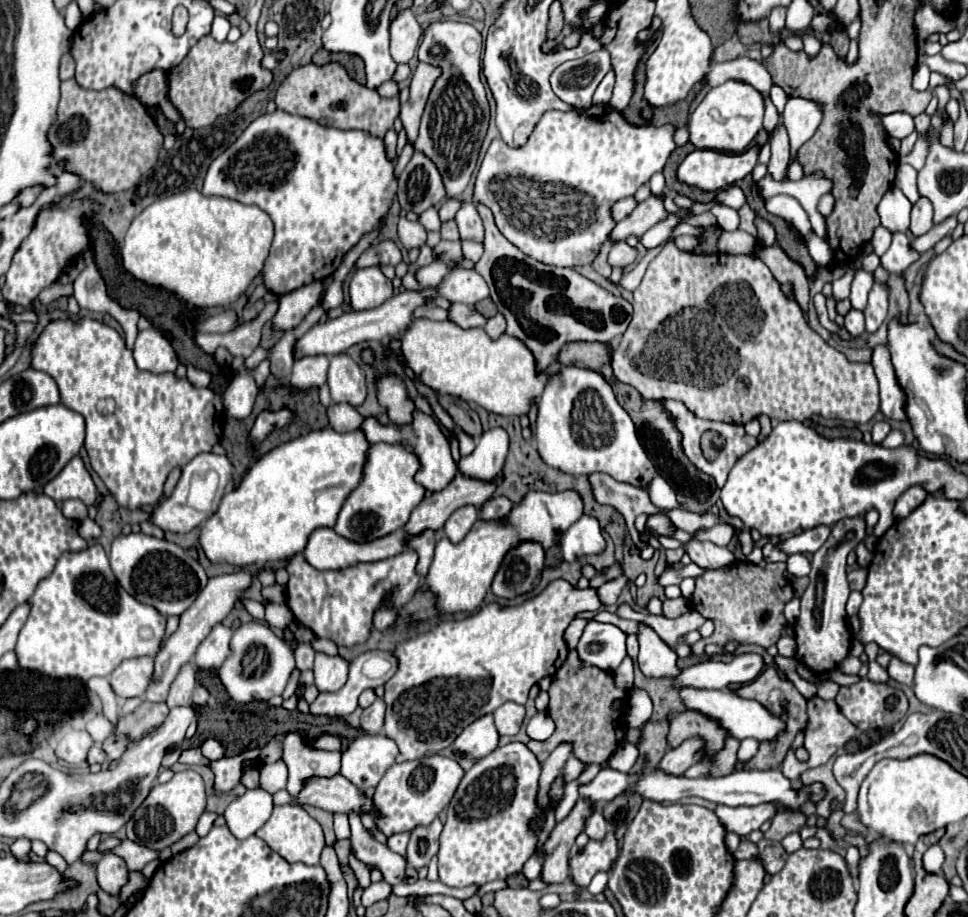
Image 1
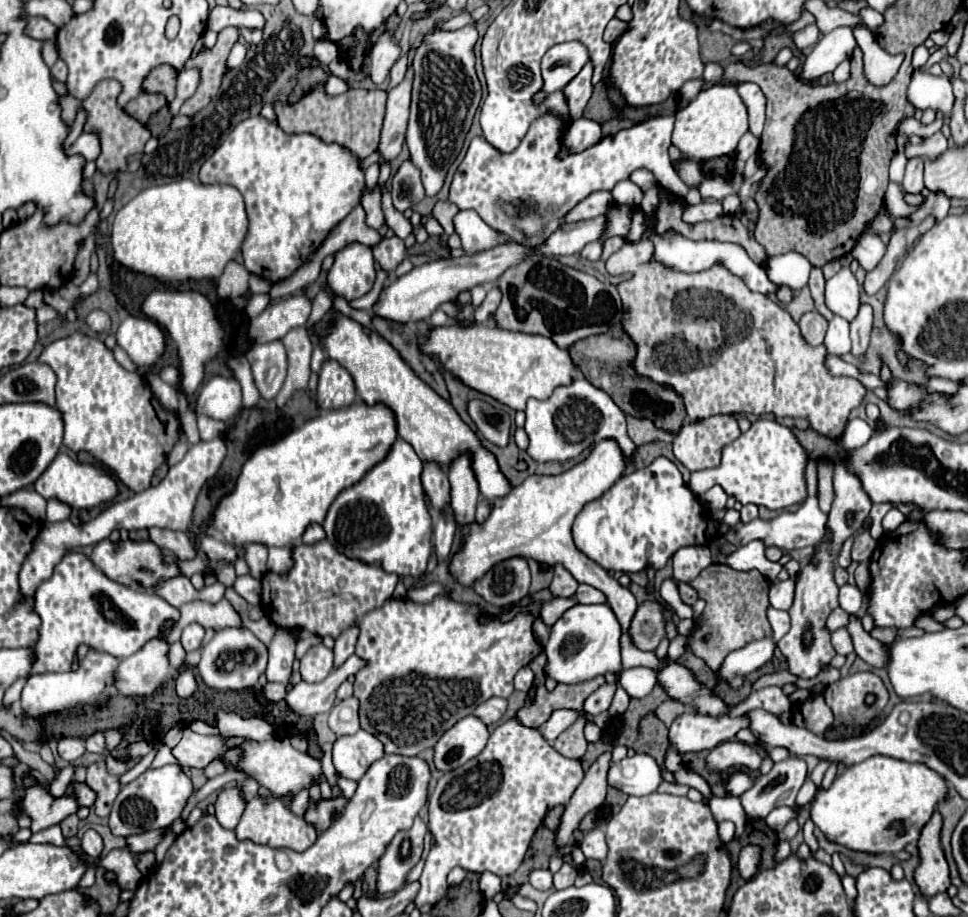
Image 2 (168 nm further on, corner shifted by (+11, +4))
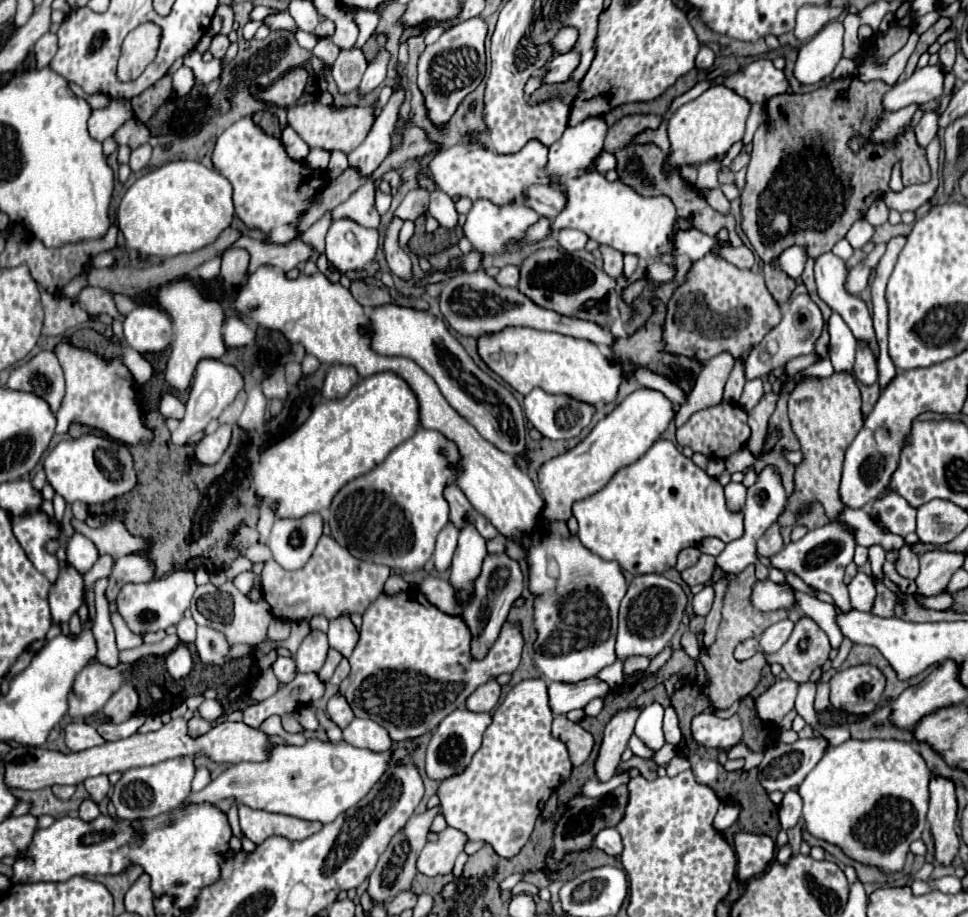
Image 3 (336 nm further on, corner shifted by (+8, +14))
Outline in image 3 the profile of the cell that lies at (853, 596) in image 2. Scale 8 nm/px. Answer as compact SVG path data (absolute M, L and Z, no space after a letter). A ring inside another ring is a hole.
M858 573L852 583L848 585L848 593L850 593L850 603L854 609L858 611L870 611L876 599L876 587L870 575L866 573Z

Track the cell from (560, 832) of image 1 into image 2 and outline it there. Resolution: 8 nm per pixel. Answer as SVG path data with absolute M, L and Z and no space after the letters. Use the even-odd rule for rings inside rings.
M603 753L585 773L585 779L581 781L581 785L575 789L575 793L571 795L569 803L565 805L565 813L561 815L559 827L555 831L555 845L557 845L557 857L563 855L565 845L571 841L573 831L579 827L581 819L597 809L603 801L605 801L605 793L607 793L607 769L611 763L611 753Z

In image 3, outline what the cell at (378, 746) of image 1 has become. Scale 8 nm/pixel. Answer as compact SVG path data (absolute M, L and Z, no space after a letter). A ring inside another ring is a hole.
M354 719L344 729L344 741L354 747L366 747L372 751L384 751L392 747L388 731L372 719Z

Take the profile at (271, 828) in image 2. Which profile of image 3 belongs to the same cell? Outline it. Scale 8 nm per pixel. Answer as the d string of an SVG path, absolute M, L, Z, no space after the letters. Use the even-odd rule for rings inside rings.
M240 805L238 813L240 813L242 833L258 845L272 835L282 835L290 841L300 841L314 835L322 827L322 823L318 821L304 821L290 815L254 811L254 809L248 809L246 805Z

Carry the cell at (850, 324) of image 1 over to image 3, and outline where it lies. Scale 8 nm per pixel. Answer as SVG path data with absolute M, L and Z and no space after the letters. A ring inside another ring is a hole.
M832 313L828 321L828 331L830 331L830 361L836 373L850 371L854 365L854 355L856 355L856 337L852 337L852 331L844 323L844 319L838 313Z

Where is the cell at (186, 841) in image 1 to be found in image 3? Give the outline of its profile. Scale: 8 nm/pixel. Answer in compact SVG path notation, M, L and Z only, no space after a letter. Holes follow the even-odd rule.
M198 767L194 781L192 781L192 791L198 793L200 789L204 789L208 785L208 781L210 781L210 771L206 767Z

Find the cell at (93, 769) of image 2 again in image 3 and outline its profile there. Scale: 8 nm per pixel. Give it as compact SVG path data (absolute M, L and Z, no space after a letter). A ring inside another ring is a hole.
M90 777L88 781L84 781L84 785L86 785L86 791L90 793L90 797L96 803L100 803L108 795L108 791L110 791L108 777Z

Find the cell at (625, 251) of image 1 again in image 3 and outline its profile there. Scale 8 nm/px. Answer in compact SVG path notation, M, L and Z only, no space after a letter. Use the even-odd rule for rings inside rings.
M562 229L562 231L558 231L556 239L558 239L558 243L560 243L560 247L564 251L572 253L572 251L584 249L584 245L588 241L588 235L586 233L580 233L578 229Z

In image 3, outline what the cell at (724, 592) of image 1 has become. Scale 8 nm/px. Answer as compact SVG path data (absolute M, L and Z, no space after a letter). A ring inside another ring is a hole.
M754 565L746 567L742 571L742 575L736 575L736 577L730 577L730 585L728 585L728 593L724 597L724 607L722 607L722 621L720 621L720 627L718 627L718 635L716 635L716 641L702 651L700 659L704 663L704 669L710 677L710 685L708 685L708 699L710 703L716 707L716 709L730 709L732 703L744 695L748 695L760 681L760 671L762 667L746 667L746 663L738 663L732 655L734 647L744 641L744 639L750 639L750 637L758 637L762 635L770 625L774 625L776 621L784 619L786 613L784 611L770 611L770 613L764 613L764 611L758 611L758 609L752 609L750 601L748 601L748 595L750 595L750 581L756 581L754 577Z

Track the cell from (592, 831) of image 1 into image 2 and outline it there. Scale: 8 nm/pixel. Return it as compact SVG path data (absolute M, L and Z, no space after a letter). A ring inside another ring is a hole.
M591 829L585 833L581 841L581 851L587 859L599 859L603 861L607 855L607 843L605 843L605 833L601 829Z

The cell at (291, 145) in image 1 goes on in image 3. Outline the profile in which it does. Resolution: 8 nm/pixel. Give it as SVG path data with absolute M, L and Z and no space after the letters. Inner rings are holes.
M242 117L218 137L212 161L232 185L236 215L246 227L256 227L268 233L268 241L272 243L290 243L296 237L298 215L310 207L314 195L324 185L320 171L314 171L300 161L292 161L282 141L266 135L254 125L252 117Z

